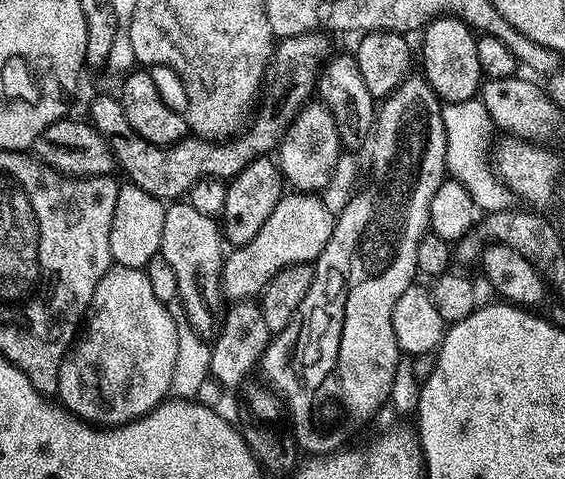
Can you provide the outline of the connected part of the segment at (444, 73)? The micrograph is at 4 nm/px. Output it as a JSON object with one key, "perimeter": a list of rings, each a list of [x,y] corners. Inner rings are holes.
{"perimeter":[[[455,16],[431,18],[421,31],[422,70],[427,84],[433,88],[443,103],[469,102],[479,93],[484,81],[478,38],[475,31]]]}

